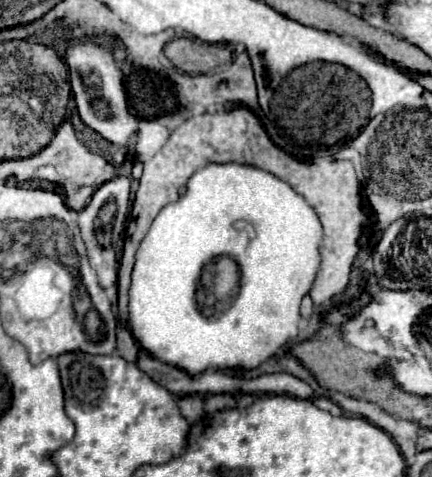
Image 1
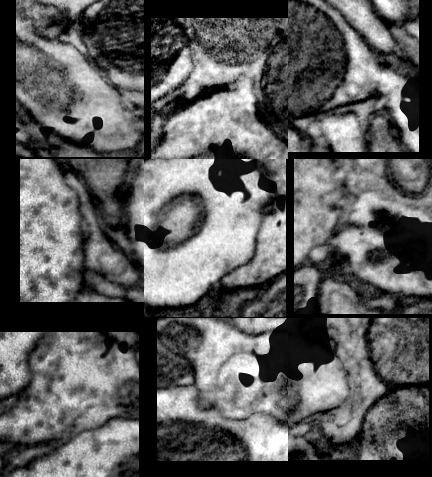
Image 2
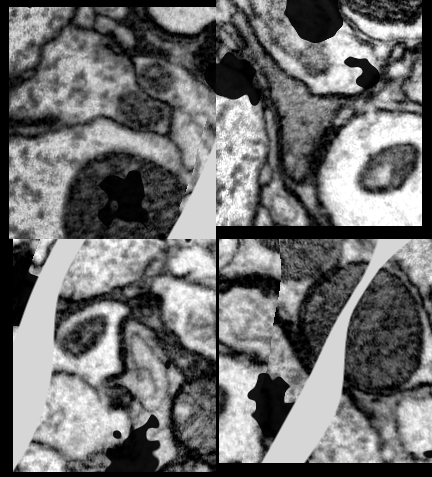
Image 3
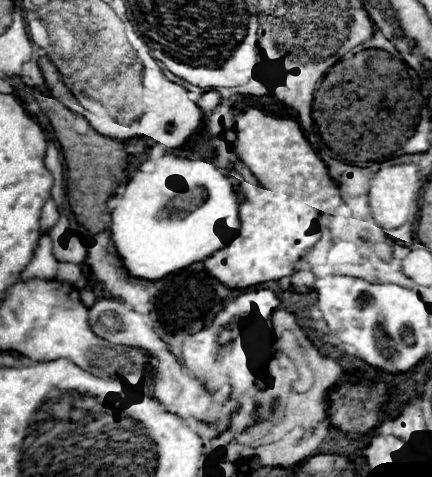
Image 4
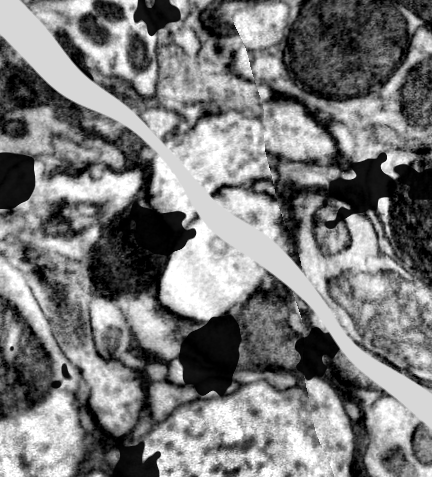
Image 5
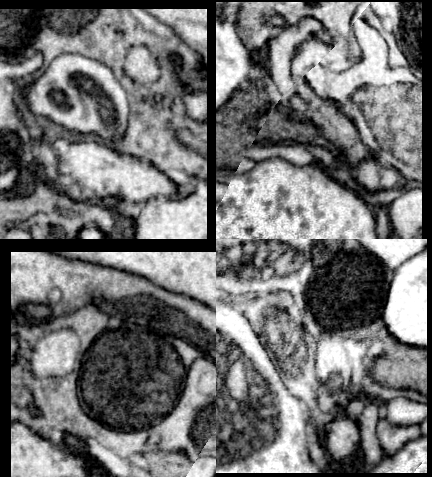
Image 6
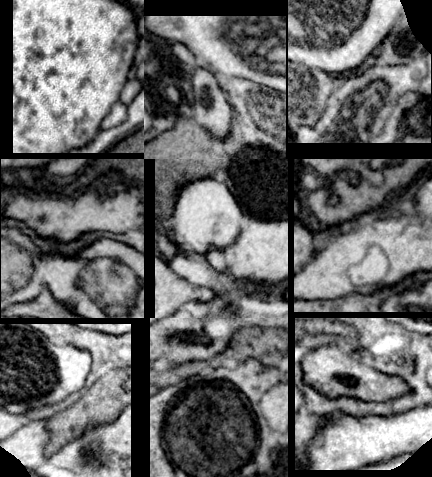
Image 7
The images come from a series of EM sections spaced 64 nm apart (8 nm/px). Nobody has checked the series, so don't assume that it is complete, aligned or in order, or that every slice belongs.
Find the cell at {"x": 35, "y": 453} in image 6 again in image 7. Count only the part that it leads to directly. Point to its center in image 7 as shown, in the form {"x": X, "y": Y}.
{"x": 273, "y": 251}

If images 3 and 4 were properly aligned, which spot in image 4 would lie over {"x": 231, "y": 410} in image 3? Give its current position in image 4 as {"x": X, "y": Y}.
{"x": 209, "y": 207}

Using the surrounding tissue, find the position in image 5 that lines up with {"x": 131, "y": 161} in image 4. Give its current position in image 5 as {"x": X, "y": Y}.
{"x": 276, "y": 300}

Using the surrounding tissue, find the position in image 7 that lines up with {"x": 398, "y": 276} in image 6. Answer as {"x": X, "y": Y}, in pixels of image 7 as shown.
{"x": 238, "y": 219}

